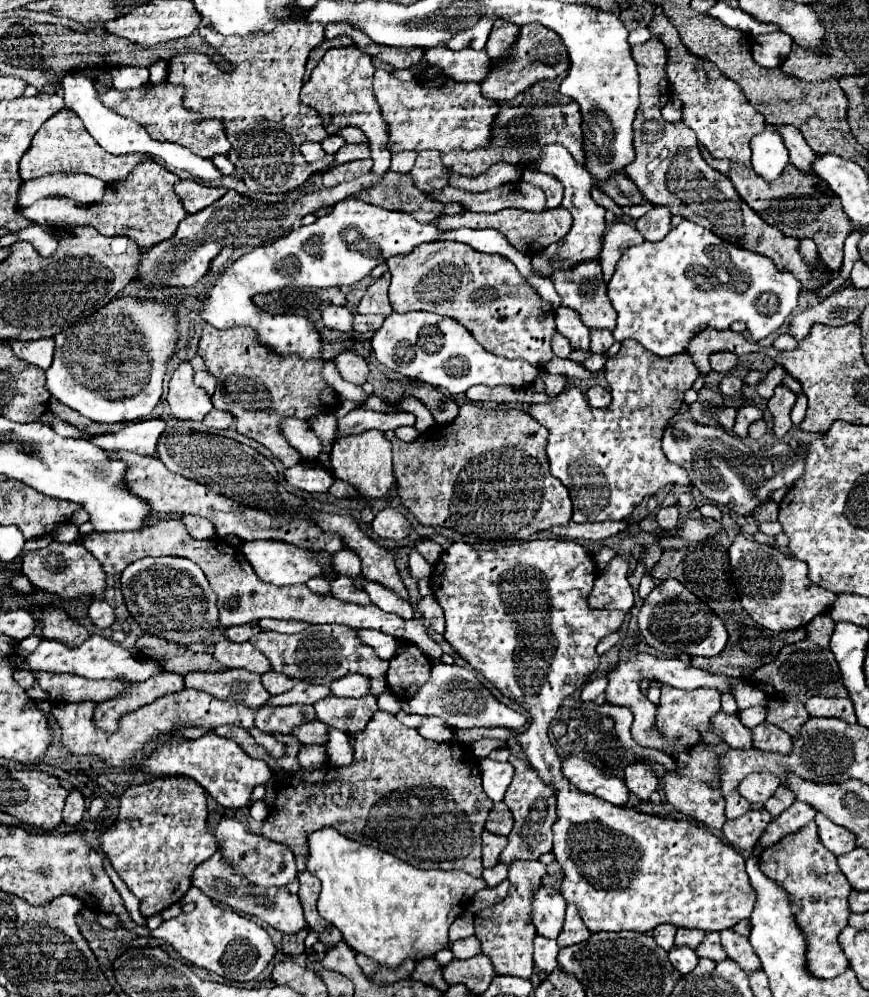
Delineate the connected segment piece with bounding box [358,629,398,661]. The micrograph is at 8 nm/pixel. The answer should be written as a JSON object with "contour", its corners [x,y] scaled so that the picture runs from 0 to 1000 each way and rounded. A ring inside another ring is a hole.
{"contour":[[[417,631],[417,633],[412,633],[412,635],[421,641],[421,645],[423,645],[426,649],[433,651],[433,655],[435,655],[440,661],[444,661],[444,663],[453,661],[456,651],[458,651],[458,641],[453,641],[451,637],[442,637],[442,635],[437,635],[437,633],[421,633],[421,631]]]}

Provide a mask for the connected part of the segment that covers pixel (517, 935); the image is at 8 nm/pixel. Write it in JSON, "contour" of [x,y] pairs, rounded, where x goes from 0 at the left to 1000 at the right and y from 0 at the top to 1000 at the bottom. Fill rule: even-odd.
{"contour":[[[591,864],[585,870],[587,894],[580,904],[555,912],[545,920],[548,940],[555,946],[555,956],[562,958],[571,970],[573,978],[591,978],[608,982],[614,974],[612,964],[612,946],[617,940],[617,930],[612,928],[612,900],[628,880],[628,868],[621,864]]]}

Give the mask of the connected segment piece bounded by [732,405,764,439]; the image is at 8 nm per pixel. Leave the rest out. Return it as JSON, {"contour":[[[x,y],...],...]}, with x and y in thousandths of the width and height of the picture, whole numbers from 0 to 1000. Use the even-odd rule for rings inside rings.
{"contour":[[[854,406],[852,410],[849,410],[849,418],[847,418],[847,426],[845,426],[845,436],[849,436],[852,440],[856,440],[856,438],[861,438],[861,428],[868,424],[868,422],[872,422],[872,420],[877,420],[879,418],[879,414],[875,412],[875,410],[870,410],[870,408],[865,408],[865,406]]]}

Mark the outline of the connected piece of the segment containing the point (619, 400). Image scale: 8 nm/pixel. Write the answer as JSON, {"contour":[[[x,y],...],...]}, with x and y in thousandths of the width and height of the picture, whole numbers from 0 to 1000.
{"contour":[[[720,340],[713,352],[702,358],[695,366],[697,381],[704,392],[704,404],[697,410],[684,410],[674,404],[667,388],[651,386],[635,402],[610,406],[603,412],[610,414],[624,428],[631,430],[628,456],[633,464],[633,474],[642,478],[656,492],[661,507],[658,523],[718,523],[739,505],[741,498],[753,496],[759,488],[769,484],[794,486],[792,474],[785,468],[769,464],[759,450],[759,440],[787,404],[787,392],[796,388],[806,372],[792,354],[780,354],[773,358],[755,358],[750,352],[741,350],[734,342]]]}

